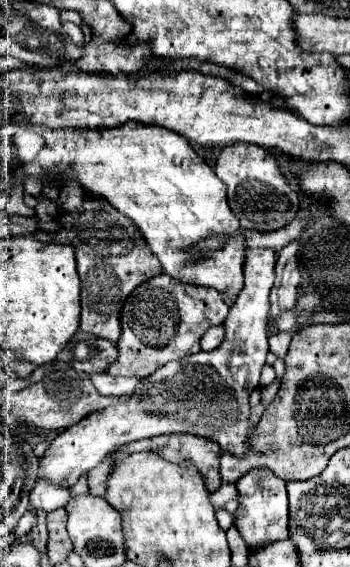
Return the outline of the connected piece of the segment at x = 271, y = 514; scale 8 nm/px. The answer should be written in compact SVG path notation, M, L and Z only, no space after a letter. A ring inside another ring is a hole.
M250 470L236 482L238 488L238 512L236 528L242 534L248 548L262 546L276 540L288 538L288 498L286 498L286 482L276 478L270 470Z

